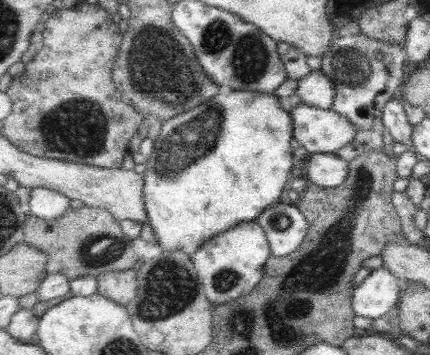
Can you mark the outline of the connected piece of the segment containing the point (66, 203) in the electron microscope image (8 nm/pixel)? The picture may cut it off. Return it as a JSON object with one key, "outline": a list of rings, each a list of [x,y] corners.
{"outline":[[[48,187],[32,188],[30,212],[38,219],[63,218],[70,208],[70,197]]]}

